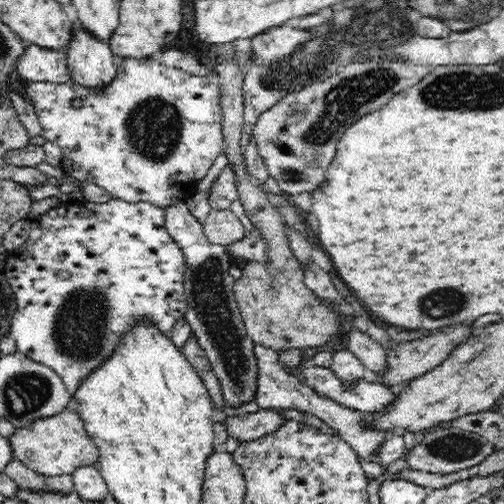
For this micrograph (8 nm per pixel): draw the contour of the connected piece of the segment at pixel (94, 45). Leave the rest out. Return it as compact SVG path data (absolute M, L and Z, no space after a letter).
M74 27L64 53L72 80L85 87L101 87L117 73L117 58L110 45L88 29Z

